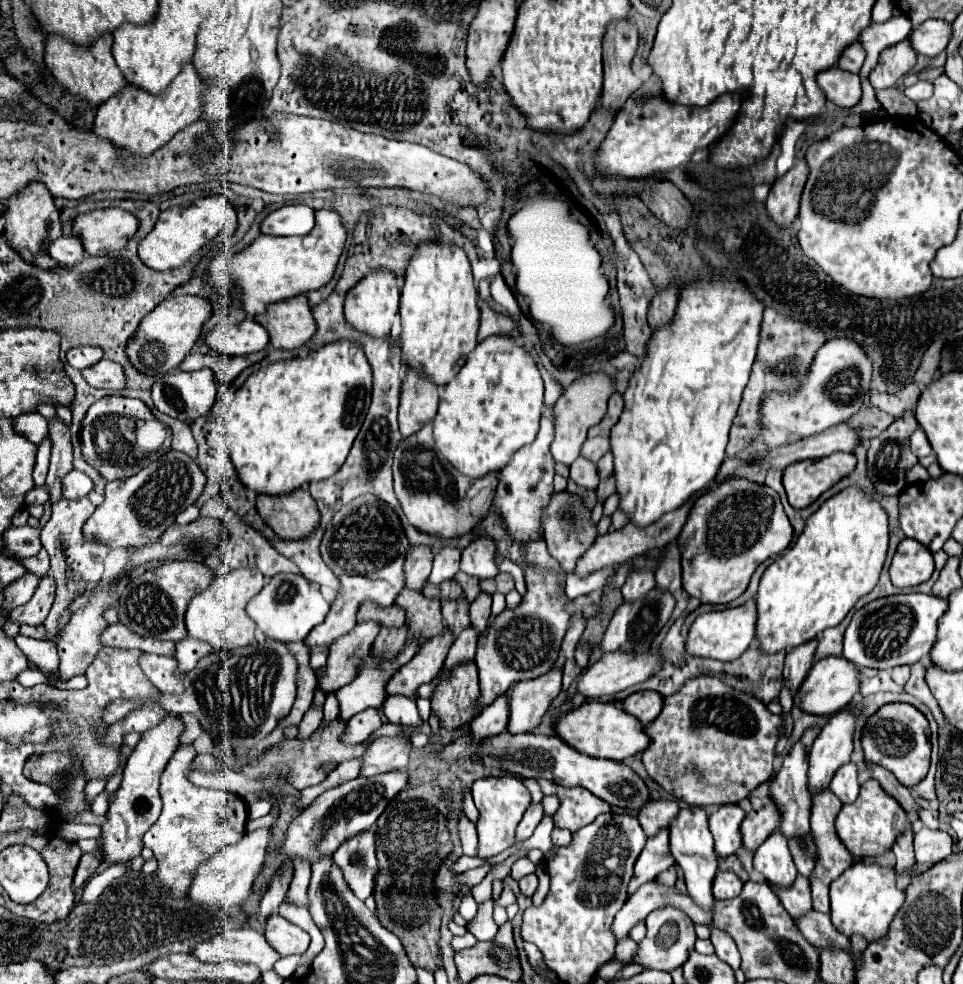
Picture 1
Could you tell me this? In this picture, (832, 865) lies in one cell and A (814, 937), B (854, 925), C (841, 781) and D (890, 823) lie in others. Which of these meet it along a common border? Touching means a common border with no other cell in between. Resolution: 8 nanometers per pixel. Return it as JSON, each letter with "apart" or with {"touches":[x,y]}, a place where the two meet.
{"A":{"touches":[820,911]},"B":{"touches":[830,886]},"C":{"touches":[835,795]},"D":{"touches":[838,835]}}

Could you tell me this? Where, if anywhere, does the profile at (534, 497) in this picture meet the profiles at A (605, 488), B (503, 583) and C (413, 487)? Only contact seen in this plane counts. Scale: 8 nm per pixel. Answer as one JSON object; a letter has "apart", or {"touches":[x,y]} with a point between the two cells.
{"A":"apart","B":"apart","C":{"touches":[495,491]}}

